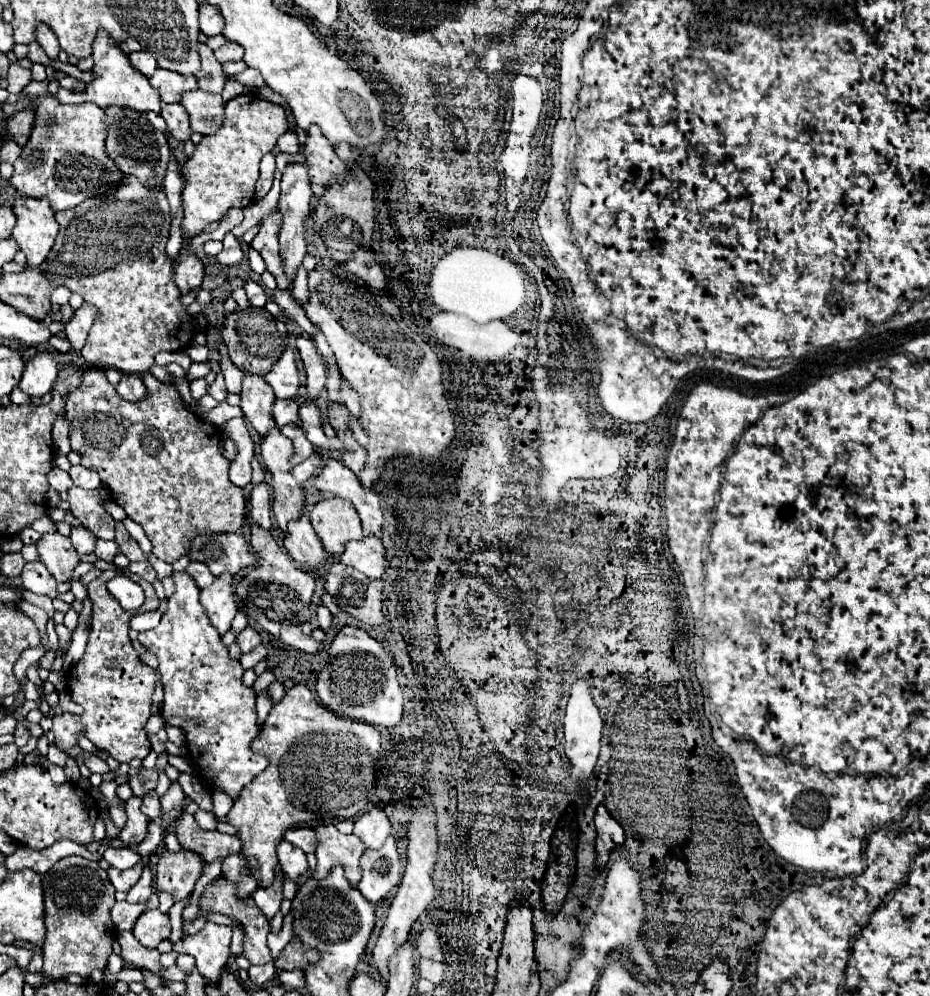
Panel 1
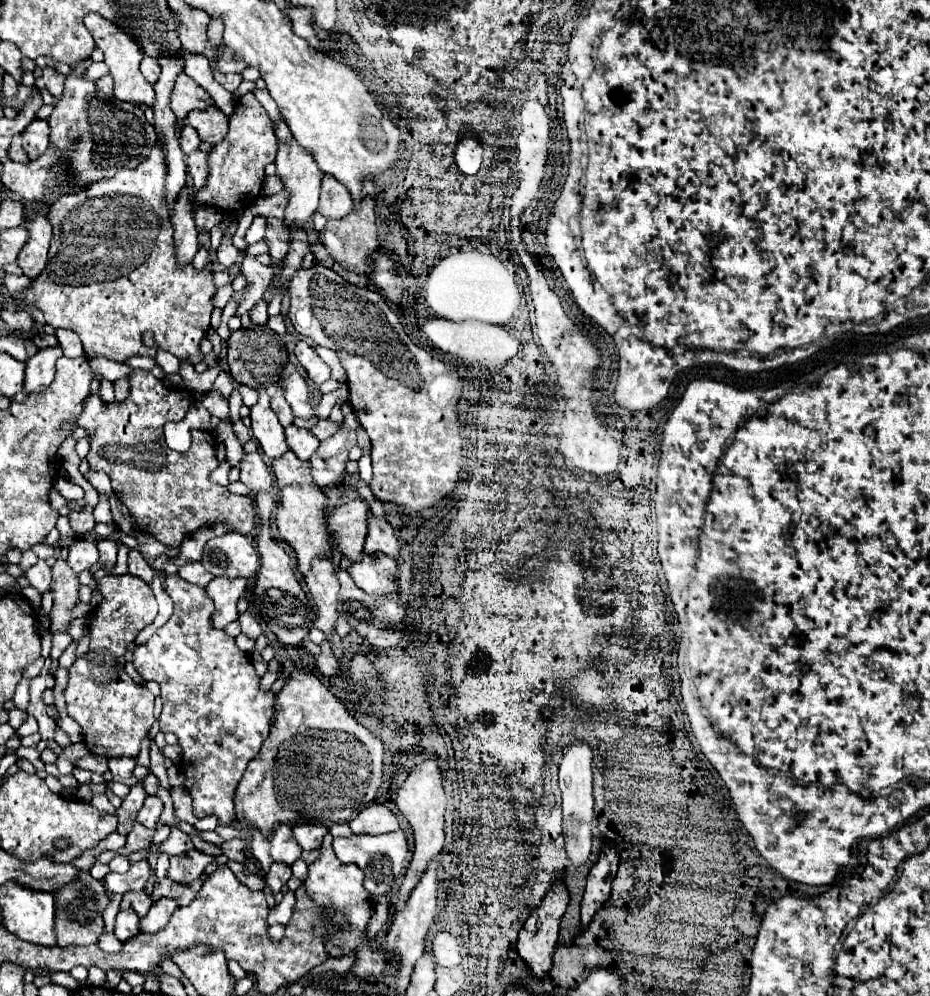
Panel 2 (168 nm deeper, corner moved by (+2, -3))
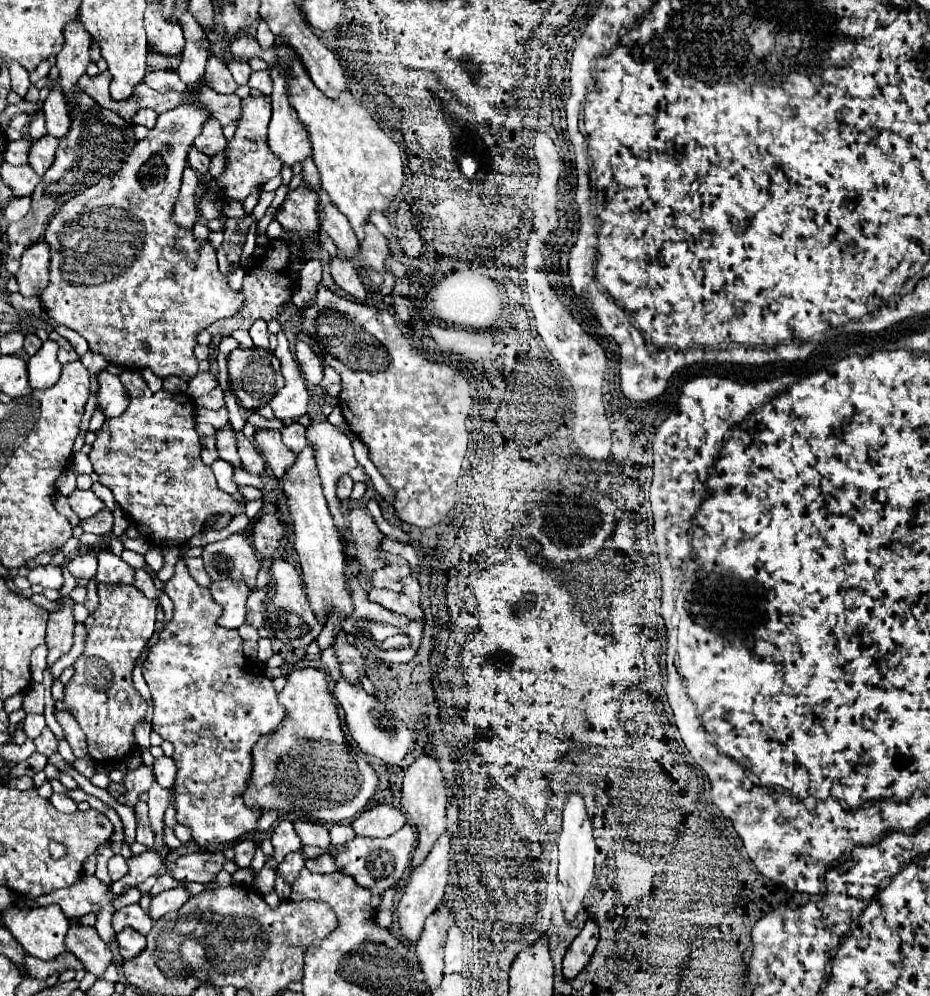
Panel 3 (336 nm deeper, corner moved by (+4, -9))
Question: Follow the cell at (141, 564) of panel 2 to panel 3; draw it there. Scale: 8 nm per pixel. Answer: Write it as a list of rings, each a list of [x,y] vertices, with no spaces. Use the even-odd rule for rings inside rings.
[[[136,570],[136,582],[134,582],[134,586],[136,586],[138,590],[142,590],[146,598],[156,600],[156,588],[154,588],[154,582],[152,582],[152,578],[150,578],[148,572]]]

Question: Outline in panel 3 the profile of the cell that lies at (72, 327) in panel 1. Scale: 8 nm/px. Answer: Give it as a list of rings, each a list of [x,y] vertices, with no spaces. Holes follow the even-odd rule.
[[[50,332],[50,338],[54,338],[54,340],[58,342],[58,346],[60,346],[60,350],[58,350],[58,360],[60,360],[60,364],[68,364],[68,362],[74,362],[74,360],[80,358],[66,338],[58,336],[56,332]]]

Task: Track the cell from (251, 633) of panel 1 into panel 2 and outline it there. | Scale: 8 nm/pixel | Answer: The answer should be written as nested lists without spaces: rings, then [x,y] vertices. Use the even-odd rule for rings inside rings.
[[[246,612],[246,614],[242,614],[238,620],[240,620],[240,626],[242,626],[242,634],[246,634],[250,640],[256,640],[256,638],[262,634],[260,624],[258,624],[258,620],[254,618],[254,614]]]

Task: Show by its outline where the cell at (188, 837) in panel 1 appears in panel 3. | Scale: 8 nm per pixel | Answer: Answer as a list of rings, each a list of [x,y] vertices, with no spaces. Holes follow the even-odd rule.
[[[240,840],[236,846],[234,846],[234,852],[236,852],[236,864],[240,868],[250,868],[250,862],[254,858],[254,852],[258,848],[258,842],[256,840]]]

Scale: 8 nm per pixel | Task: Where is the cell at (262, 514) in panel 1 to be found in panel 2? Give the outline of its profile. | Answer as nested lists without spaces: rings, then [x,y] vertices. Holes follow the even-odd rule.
[[[256,452],[256,454],[246,454],[246,458],[242,460],[242,472],[240,472],[240,480],[254,492],[270,492],[272,490],[272,474],[270,468],[266,466],[264,458]]]

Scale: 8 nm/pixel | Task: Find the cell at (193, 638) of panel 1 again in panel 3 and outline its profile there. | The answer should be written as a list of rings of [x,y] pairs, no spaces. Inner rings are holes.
[[[180,558],[176,562],[176,572],[172,576],[170,582],[166,582],[166,594],[172,598],[174,602],[174,618],[172,622],[166,626],[166,630],[160,632],[160,640],[158,644],[152,648],[146,664],[144,664],[144,680],[152,692],[152,700],[154,700],[154,714],[152,714],[152,730],[158,732],[164,740],[172,742],[174,746],[174,762],[178,766],[178,778],[176,778],[176,784],[174,784],[174,790],[176,790],[176,820],[178,824],[186,826],[192,830],[192,840],[198,844],[198,846],[230,846],[234,844],[234,840],[238,840],[240,836],[248,834],[248,832],[254,832],[256,830],[256,824],[258,824],[258,818],[260,818],[260,810],[252,810],[244,804],[244,792],[248,788],[248,780],[252,776],[252,746],[256,744],[256,740],[262,736],[262,734],[268,734],[272,730],[276,730],[276,726],[280,724],[280,720],[284,720],[284,708],[282,704],[278,702],[278,694],[272,686],[272,680],[266,678],[266,674],[262,672],[260,666],[254,666],[242,652],[242,638],[238,634],[238,630],[224,630],[222,626],[218,626],[218,618],[222,616],[222,608],[214,602],[212,594],[208,588],[202,588],[198,586],[192,576],[188,574],[188,568],[184,564],[184,558]]]

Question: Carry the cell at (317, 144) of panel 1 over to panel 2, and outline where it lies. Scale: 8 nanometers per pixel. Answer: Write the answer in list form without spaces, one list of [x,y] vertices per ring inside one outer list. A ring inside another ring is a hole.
[[[324,174],[320,186],[320,206],[318,212],[324,218],[342,218],[354,208],[352,196],[344,184],[334,180],[334,176]]]

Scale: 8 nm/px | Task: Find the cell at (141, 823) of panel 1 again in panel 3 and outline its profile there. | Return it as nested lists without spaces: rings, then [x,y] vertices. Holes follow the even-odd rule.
[[[140,764],[138,768],[128,770],[126,776],[124,776],[124,782],[122,782],[128,788],[128,794],[126,794],[128,806],[134,808],[134,804],[138,802],[138,794],[150,790],[150,786],[152,786],[154,780],[156,780],[156,776],[154,776],[152,768],[146,766],[146,764]]]

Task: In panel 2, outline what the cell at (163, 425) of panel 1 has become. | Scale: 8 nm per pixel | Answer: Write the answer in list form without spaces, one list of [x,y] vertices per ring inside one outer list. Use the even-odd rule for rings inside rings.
[[[134,369],[134,372],[129,376],[129,381],[130,386],[132,386],[132,390],[130,390],[130,402],[124,400],[124,402],[112,402],[112,404],[106,404],[106,402],[100,398],[100,394],[96,392],[96,394],[90,394],[90,396],[84,400],[84,408],[82,408],[80,416],[76,418],[76,420],[78,420],[76,424],[82,426],[82,428],[88,432],[86,438],[88,438],[88,442],[90,442],[90,452],[88,452],[86,460],[88,460],[88,464],[90,464],[90,470],[94,470],[94,472],[104,470],[104,472],[110,476],[110,482],[112,482],[112,488],[114,488],[116,496],[118,496],[118,500],[128,508],[128,512],[130,512],[130,516],[134,518],[138,530],[156,536],[166,548],[178,548],[180,542],[186,538],[188,532],[194,532],[194,530],[198,530],[200,526],[212,526],[212,524],[216,524],[216,522],[226,524],[230,532],[248,534],[248,532],[254,528],[254,522],[256,522],[256,510],[254,510],[252,496],[236,496],[236,494],[232,494],[228,488],[222,488],[222,486],[218,486],[218,484],[214,484],[214,482],[210,480],[212,470],[218,466],[218,458],[216,458],[216,450],[214,450],[214,446],[216,446],[216,438],[214,438],[214,434],[210,434],[210,432],[202,432],[202,430],[194,430],[194,436],[192,436],[192,448],[190,448],[188,452],[184,452],[184,454],[170,450],[170,448],[166,446],[166,442],[164,442],[164,432],[162,432],[164,424],[170,422],[170,420],[182,420],[184,414],[186,414],[186,410],[192,406],[192,398],[190,398],[186,392],[180,392],[180,390],[176,390],[176,388],[164,384],[162,380],[154,378],[152,372],[144,372],[144,370],[141,369]]]

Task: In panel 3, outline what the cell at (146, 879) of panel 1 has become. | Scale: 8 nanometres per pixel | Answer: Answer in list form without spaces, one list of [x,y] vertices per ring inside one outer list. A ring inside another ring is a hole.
[[[130,904],[130,906],[120,908],[114,914],[112,928],[114,928],[116,934],[122,932],[124,928],[132,928],[132,930],[136,930],[136,932],[146,936],[150,932],[150,928],[152,928],[152,920],[150,920],[150,916],[138,904]]]

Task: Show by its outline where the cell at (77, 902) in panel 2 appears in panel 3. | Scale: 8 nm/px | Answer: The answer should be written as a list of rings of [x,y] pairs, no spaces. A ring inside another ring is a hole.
[[[72,924],[66,934],[66,950],[72,952],[84,964],[86,972],[92,972],[96,978],[102,978],[104,970],[114,960],[112,950],[92,926]]]

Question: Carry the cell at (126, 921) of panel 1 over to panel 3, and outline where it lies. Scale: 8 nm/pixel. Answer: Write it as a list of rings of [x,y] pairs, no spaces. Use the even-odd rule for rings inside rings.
[[[122,930],[116,936],[116,942],[118,942],[118,952],[124,960],[136,958],[146,948],[146,938],[142,934],[136,934],[134,930]]]

